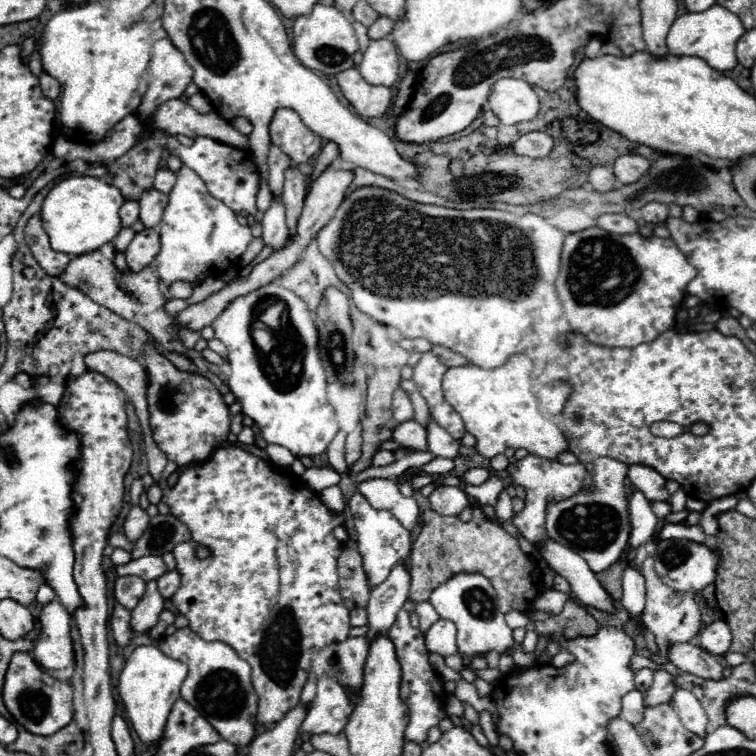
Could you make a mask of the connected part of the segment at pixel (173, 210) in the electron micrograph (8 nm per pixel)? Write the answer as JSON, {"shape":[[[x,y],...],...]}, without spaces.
{"shape":[[[188,166],[178,170],[178,182],[170,192],[170,202],[156,230],[160,232],[162,240],[162,248],[156,260],[164,288],[176,280],[200,284],[208,276],[224,274],[230,266],[240,262],[248,244],[254,240],[250,226],[238,224],[236,214],[220,200],[212,198],[200,176]]]}

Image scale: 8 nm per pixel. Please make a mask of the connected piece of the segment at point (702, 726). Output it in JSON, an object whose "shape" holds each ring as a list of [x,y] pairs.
{"shape":[[[678,688],[670,700],[672,708],[676,710],[676,714],[680,716],[682,724],[694,732],[696,736],[704,738],[706,736],[706,726],[708,726],[708,718],[706,712],[702,708],[702,704],[696,700],[696,696],[692,696],[692,692]]]}

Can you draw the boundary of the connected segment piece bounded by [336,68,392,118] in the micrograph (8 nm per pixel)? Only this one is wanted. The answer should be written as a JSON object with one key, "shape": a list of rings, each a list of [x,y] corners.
{"shape":[[[356,68],[336,74],[336,80],[344,98],[362,118],[382,118],[388,112],[392,92],[384,86],[368,84]]]}

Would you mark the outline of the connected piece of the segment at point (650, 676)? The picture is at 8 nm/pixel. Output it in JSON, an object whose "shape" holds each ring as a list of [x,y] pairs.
{"shape":[[[642,668],[636,672],[636,690],[640,690],[642,694],[646,694],[652,686],[652,680],[654,680],[654,670],[650,668]]]}

